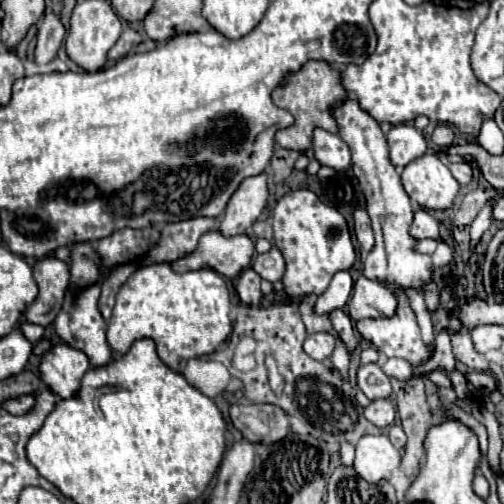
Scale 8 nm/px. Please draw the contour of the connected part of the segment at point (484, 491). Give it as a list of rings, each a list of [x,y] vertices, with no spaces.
[[[477,472],[475,474],[475,478],[473,478],[473,490],[475,490],[475,494],[479,496],[479,498],[487,498],[487,494],[489,494],[489,482],[485,480],[485,476],[481,474],[481,472]]]

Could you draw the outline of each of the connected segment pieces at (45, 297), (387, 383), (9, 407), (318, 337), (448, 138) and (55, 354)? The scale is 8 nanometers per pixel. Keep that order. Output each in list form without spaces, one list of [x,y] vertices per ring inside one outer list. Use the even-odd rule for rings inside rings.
[[[45,256],[35,262],[33,278],[39,286],[39,294],[33,304],[25,308],[23,316],[31,324],[49,326],[63,306],[65,290],[69,286],[69,266],[55,256]]]
[[[365,364],[357,370],[357,386],[365,392],[369,400],[389,398],[391,396],[391,380],[377,364]]]
[[[25,394],[25,396],[17,396],[17,398],[11,398],[11,400],[5,400],[1,406],[3,406],[9,414],[21,416],[21,414],[29,412],[33,404],[35,404],[35,398],[33,398],[31,394]]]
[[[327,332],[309,334],[305,344],[303,344],[303,350],[315,360],[327,360],[331,356],[333,348],[335,348],[335,338]]]
[[[439,124],[431,136],[433,144],[437,144],[439,148],[449,148],[453,144],[453,130],[445,124]]]
[[[59,342],[49,352],[41,356],[41,376],[43,382],[59,396],[71,398],[79,390],[83,374],[91,368],[89,358],[85,352]]]

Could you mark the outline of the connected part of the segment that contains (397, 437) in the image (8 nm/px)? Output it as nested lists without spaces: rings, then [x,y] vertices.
[[[393,424],[393,426],[389,428],[389,434],[387,434],[387,436],[389,436],[389,440],[393,442],[393,446],[399,448],[399,450],[401,450],[401,448],[405,446],[405,442],[407,442],[405,432],[403,432],[403,428],[401,428],[399,424]]]

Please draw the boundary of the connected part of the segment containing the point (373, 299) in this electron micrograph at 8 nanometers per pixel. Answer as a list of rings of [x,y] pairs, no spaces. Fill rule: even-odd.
[[[361,276],[349,298],[349,316],[351,320],[363,318],[379,318],[379,316],[393,316],[397,308],[395,296],[381,286],[379,282],[371,282],[369,278]]]

